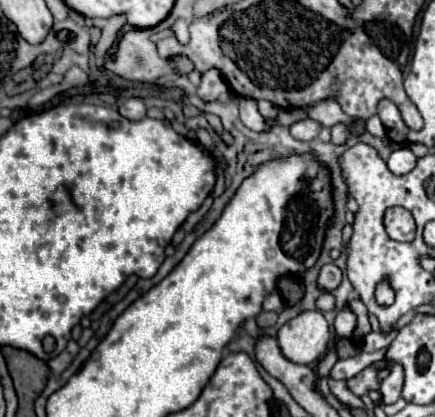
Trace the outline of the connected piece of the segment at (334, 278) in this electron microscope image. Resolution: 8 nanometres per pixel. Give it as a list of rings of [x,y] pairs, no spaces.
[[[333,263],[323,265],[317,277],[317,287],[325,293],[331,293],[331,289],[337,289],[339,283],[341,283],[341,269]]]

